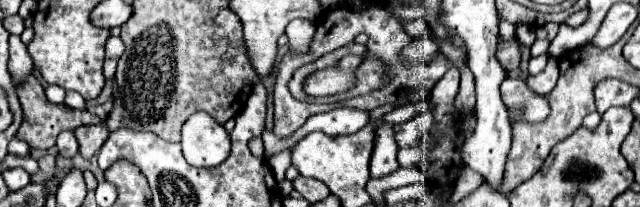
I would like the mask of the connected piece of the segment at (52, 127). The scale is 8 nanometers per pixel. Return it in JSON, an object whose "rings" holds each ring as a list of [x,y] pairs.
{"rings":[[[30,76],[24,80],[24,84],[18,86],[18,98],[20,98],[20,104],[24,108],[24,122],[18,130],[18,138],[28,142],[30,148],[38,148],[38,150],[48,150],[56,144],[56,136],[62,132],[62,130],[76,130],[78,126],[84,126],[84,124],[98,124],[100,118],[90,114],[90,112],[80,112],[80,110],[72,110],[68,108],[66,104],[52,104],[46,100],[44,96],[44,90],[42,90],[42,84],[36,76]]]}

